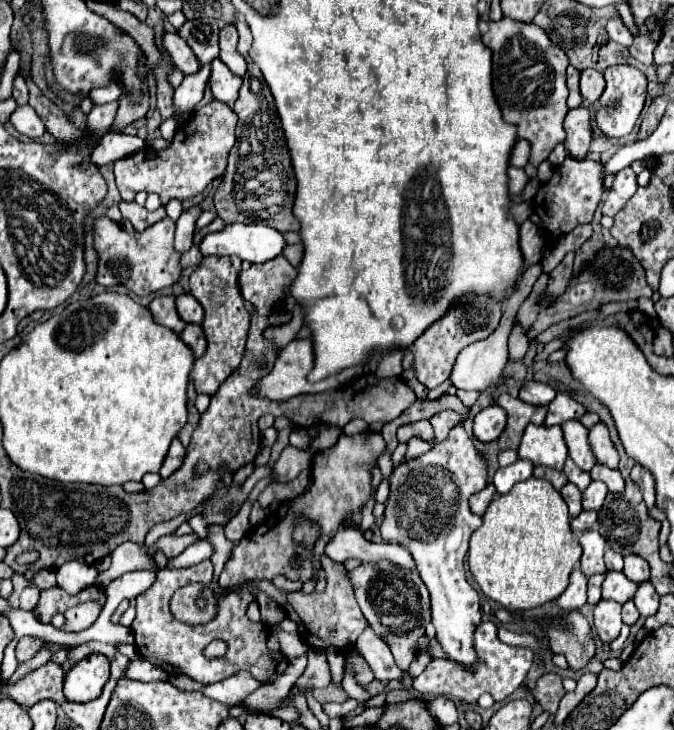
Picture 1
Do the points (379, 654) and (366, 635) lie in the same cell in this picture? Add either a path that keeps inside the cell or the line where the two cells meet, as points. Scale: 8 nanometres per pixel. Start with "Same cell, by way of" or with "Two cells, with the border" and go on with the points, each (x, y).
Same cell, by way of (373, 645)

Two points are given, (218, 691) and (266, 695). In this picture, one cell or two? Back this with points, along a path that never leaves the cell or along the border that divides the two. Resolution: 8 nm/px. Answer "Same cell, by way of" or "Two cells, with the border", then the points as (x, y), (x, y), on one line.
Two cells, with the border (243, 703), (243, 700), (245, 700), (245, 698), (247, 698), (249, 694), (255, 692), (257, 688), (260, 688), (260, 685)

